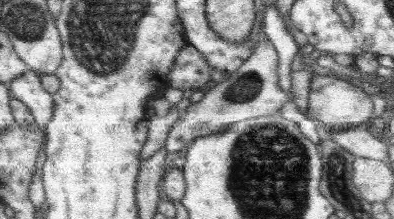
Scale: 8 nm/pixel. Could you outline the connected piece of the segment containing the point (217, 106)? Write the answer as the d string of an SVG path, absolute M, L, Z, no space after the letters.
M255 29L256 47L252 55L234 73L228 75L228 80L216 84L199 102L185 108L186 112L180 115L168 132L165 146L168 153L183 153L196 138L218 133L231 124L281 113L282 106L286 102L292 102L293 93L284 91L278 84L277 52L268 37L264 36L262 29Z

